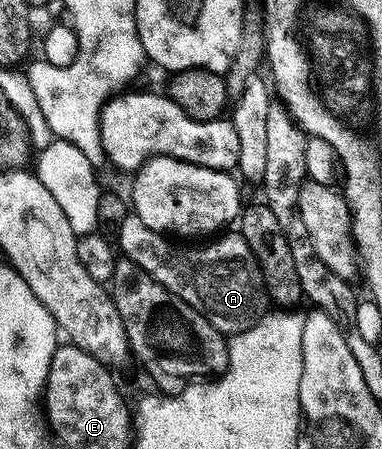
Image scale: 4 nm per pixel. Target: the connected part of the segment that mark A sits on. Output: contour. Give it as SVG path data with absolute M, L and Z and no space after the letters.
M127 214L124 222L120 222L116 240L123 254L140 271L147 272L150 280L160 282L163 290L188 302L188 306L208 318L217 332L233 334L256 326L267 316L269 308L266 307L271 307L272 301L258 259L252 254L248 242L244 242L237 231L230 231L209 242L199 243L202 244L199 248L185 248L182 245L185 243L167 238L163 233L144 226L138 216Z

